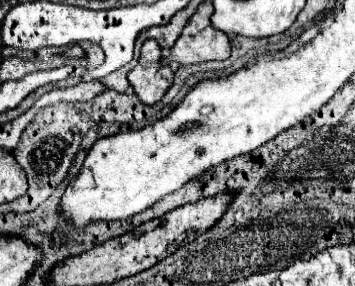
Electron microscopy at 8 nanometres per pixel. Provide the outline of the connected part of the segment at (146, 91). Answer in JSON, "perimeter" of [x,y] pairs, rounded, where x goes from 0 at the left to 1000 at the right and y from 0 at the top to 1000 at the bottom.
{"perimeter":[[[428,133],[411,140],[383,238],[372,238],[361,252],[361,280],[377,301],[383,336],[406,364],[434,364],[479,308],[485,273],[490,273],[490,259],[485,259],[479,231],[456,224],[451,161],[439,154],[439,140],[428,140]]]}

